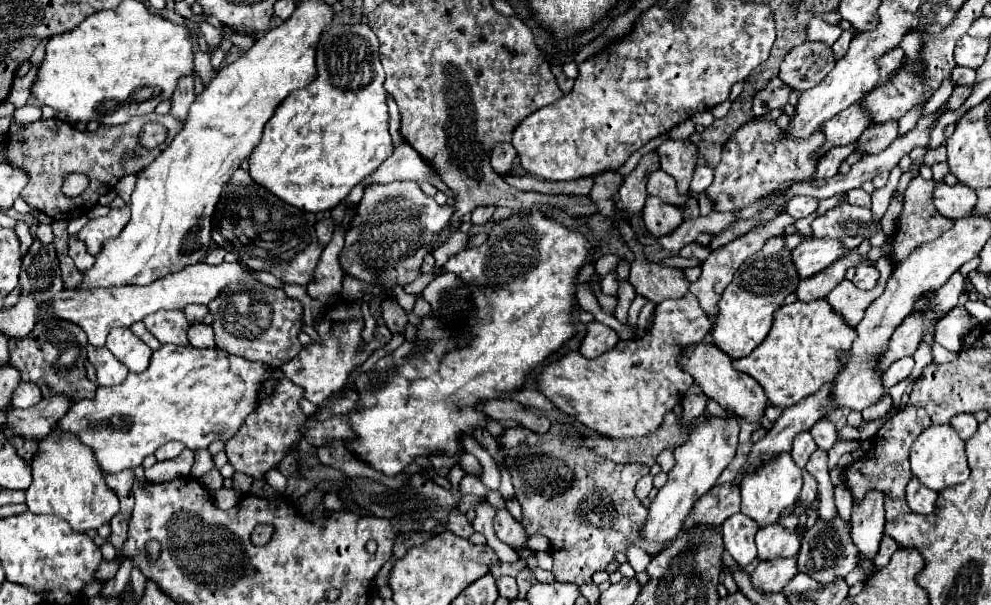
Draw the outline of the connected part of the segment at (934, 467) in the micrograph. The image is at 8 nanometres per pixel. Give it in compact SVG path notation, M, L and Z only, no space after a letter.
M937 425L937 427L925 429L911 445L909 463L911 463L911 473L919 479L919 483L937 493L945 491L947 487L965 483L969 477L965 443L959 439L959 435L953 431L951 425Z

